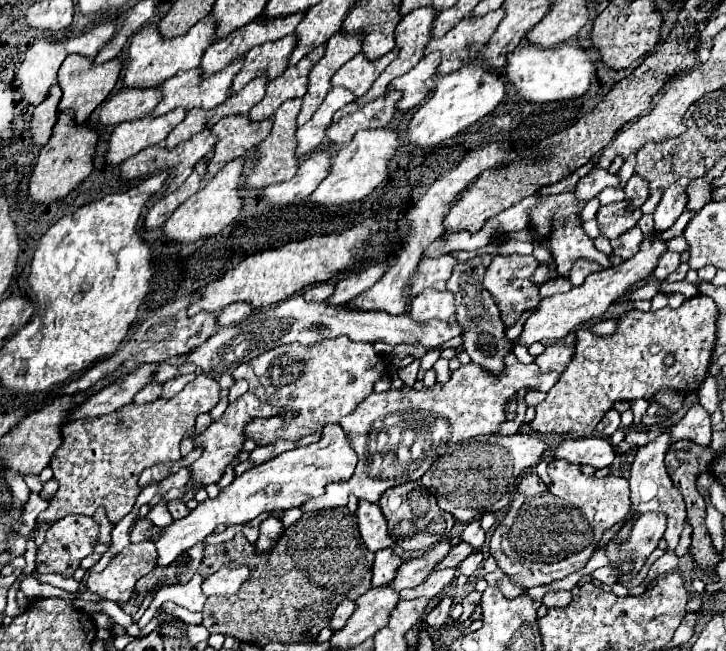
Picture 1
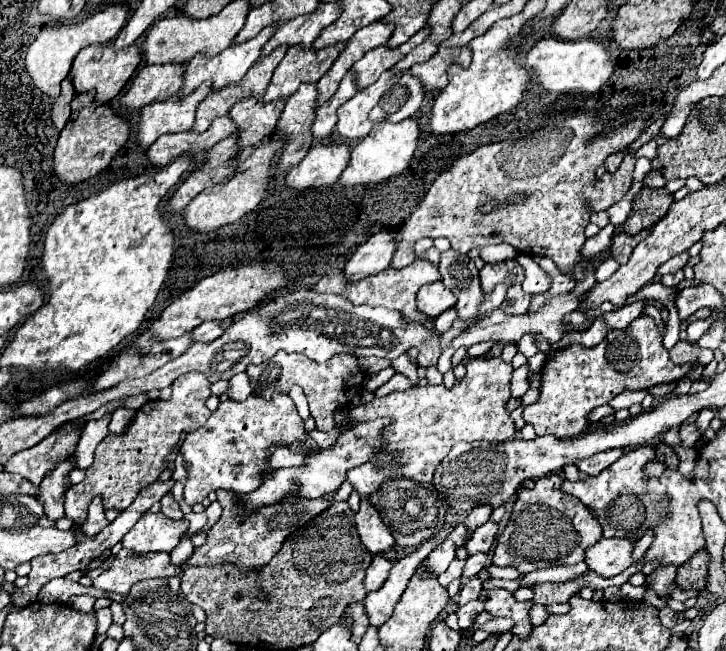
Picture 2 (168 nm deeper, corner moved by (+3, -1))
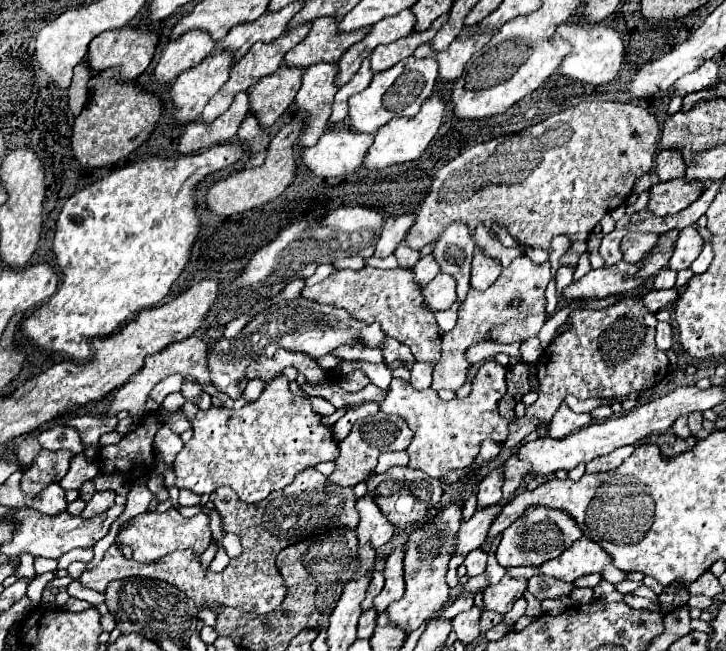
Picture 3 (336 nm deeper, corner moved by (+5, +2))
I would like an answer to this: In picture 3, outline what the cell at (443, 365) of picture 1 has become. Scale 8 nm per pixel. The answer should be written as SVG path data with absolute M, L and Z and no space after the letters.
M365 267L361 271L335 271L321 283L313 287L305 287L301 293L305 299L317 301L321 305L343 307L351 317L363 323L379 323L381 331L387 337L393 337L407 345L417 361L439 361L441 353L441 335L437 329L437 321L431 311L423 309L423 295L415 285L415 275L411 269L375 269Z

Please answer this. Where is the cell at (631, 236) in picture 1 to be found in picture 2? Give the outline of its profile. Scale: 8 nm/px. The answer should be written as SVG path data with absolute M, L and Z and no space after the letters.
M641 230L639 234L617 234L613 238L613 244L611 244L611 256L619 262L619 264L627 264L633 248L639 244L639 240L643 240L643 236L647 236L647 230Z

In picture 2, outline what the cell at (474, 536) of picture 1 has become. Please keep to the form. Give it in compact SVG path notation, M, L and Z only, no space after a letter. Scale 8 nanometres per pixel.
M479 506L479 508L473 508L471 514L465 518L465 526L469 532L475 532L479 526L483 526L491 516L491 508L487 506Z

